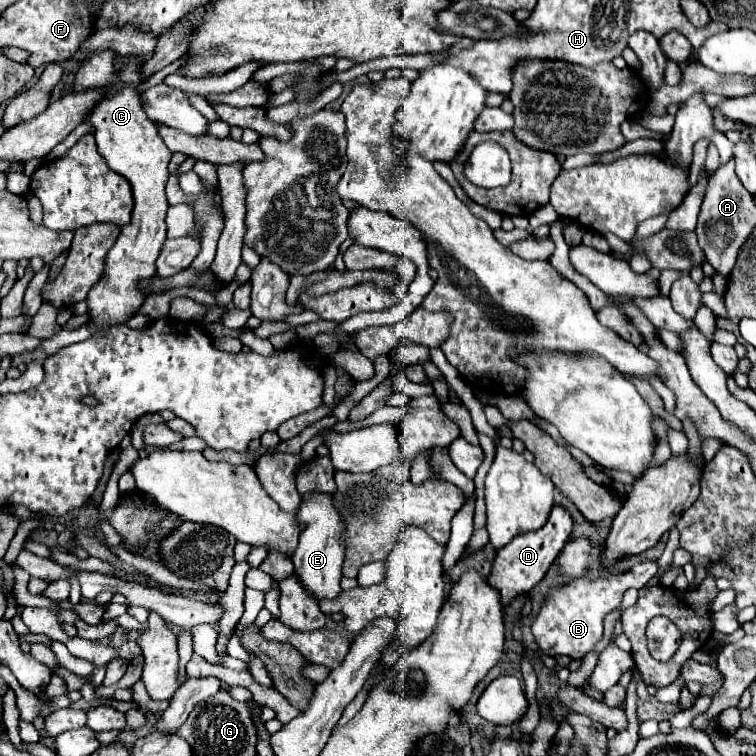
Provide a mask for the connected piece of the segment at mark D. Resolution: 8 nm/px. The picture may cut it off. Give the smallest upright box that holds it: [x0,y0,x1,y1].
[488,504,574,602]

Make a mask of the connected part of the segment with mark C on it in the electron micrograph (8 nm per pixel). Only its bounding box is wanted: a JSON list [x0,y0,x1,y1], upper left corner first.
[84,84,172,332]

